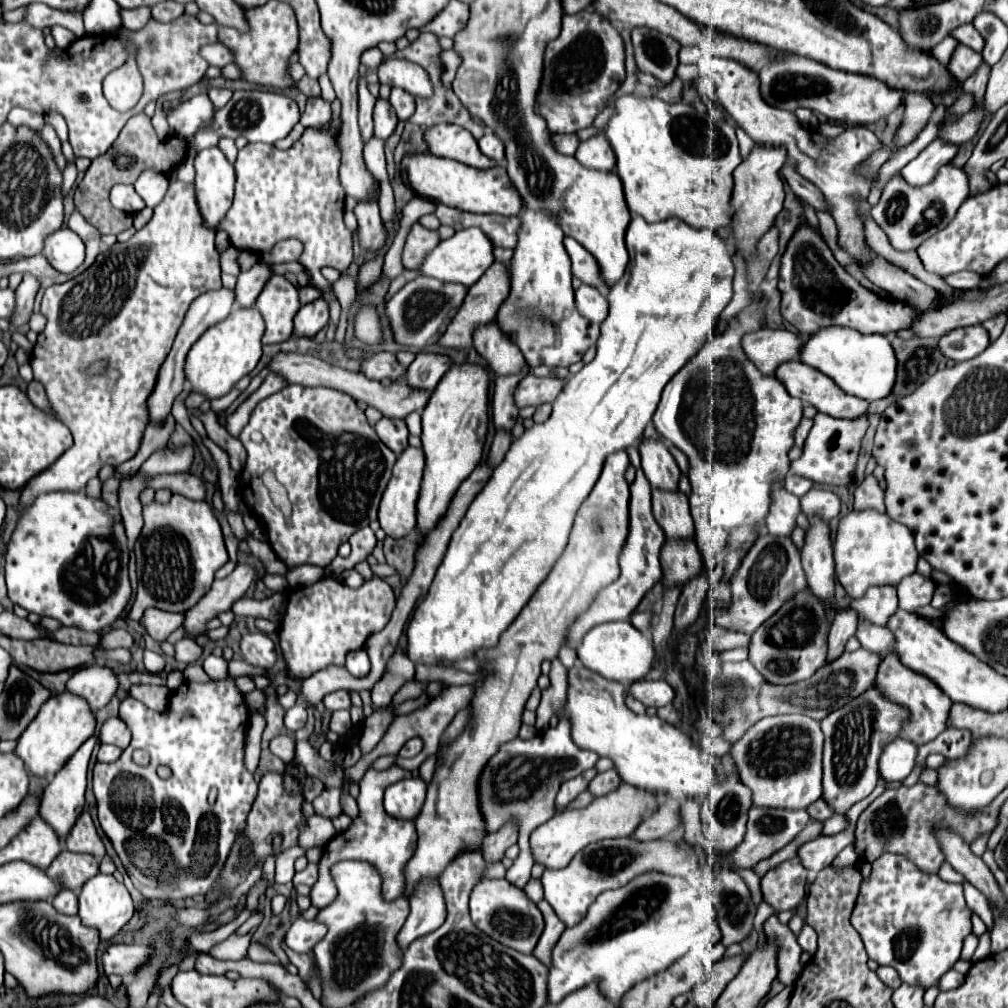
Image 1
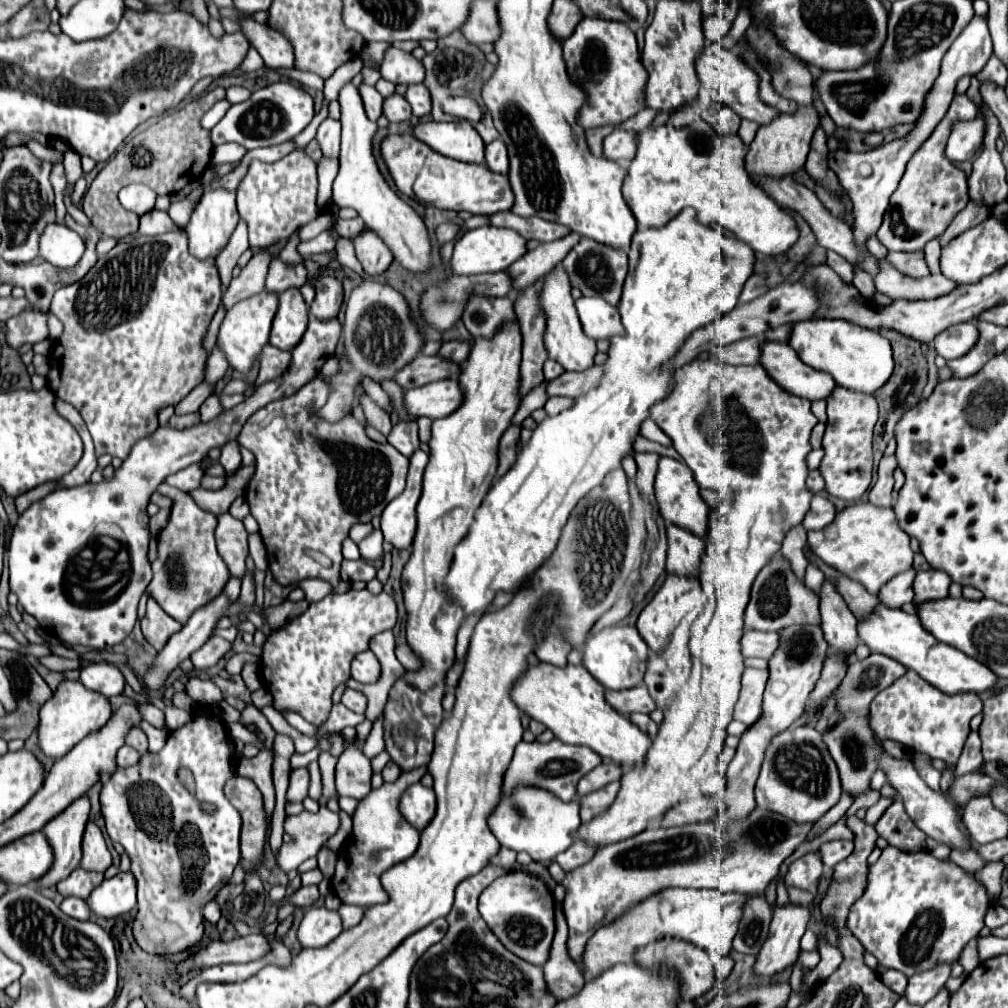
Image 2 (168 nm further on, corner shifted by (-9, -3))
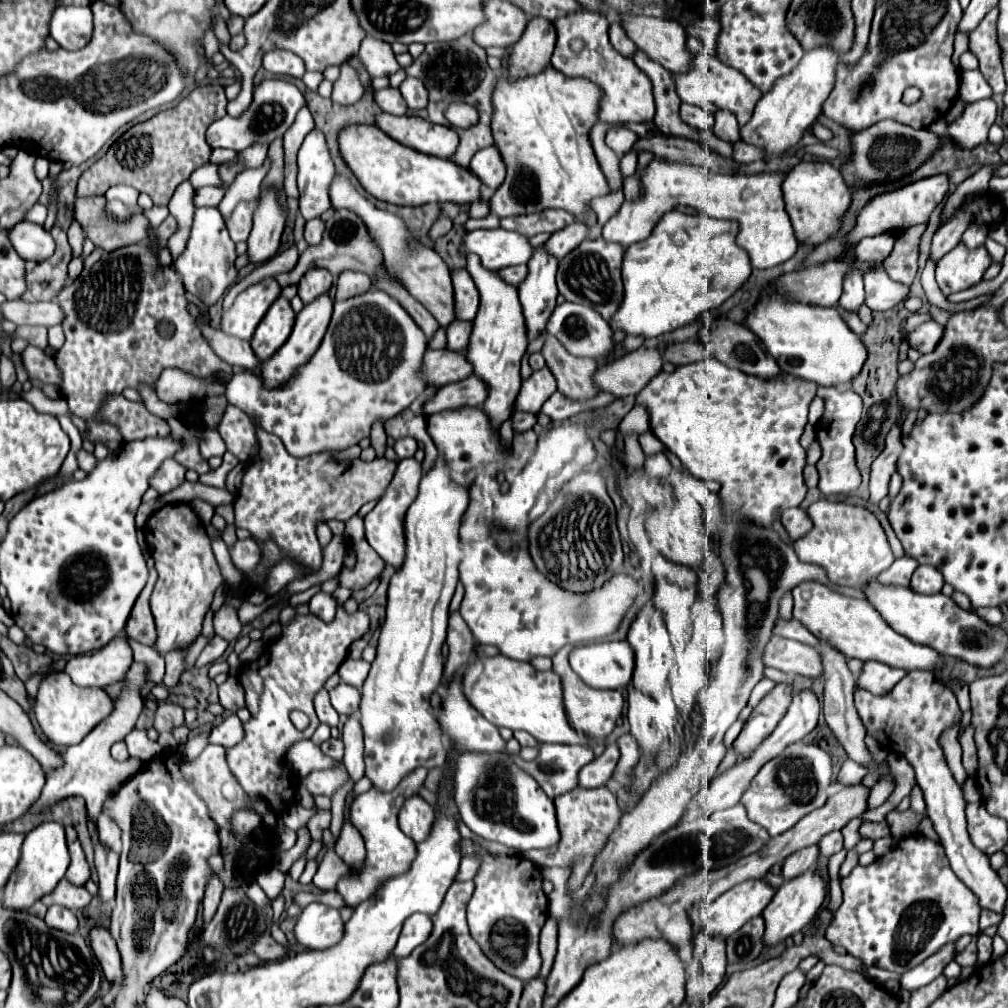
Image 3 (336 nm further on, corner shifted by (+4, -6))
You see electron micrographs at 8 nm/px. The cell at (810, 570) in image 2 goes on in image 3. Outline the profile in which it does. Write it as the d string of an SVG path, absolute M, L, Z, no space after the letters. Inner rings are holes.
M815 580L801 582L797 588L791 590L791 594L793 594L793 620L805 624L809 632L837 648L845 658L859 658L863 662L877 660L893 668L903 668L907 672L911 670L935 672L943 668L943 660L933 648L915 644L909 638L897 634L891 626L883 622L879 612L871 604L867 604L867 600L839 594L833 588L823 588L823 584Z

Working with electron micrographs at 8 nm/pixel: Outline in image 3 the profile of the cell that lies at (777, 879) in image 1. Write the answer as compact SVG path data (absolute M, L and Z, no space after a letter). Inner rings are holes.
M817 844L811 846L811 848L803 848L803 850L795 852L795 854L791 854L785 860L785 864L783 864L783 876L785 876L785 880L791 880L791 878L807 872L809 868L813 868L815 862L817 862L817 858L819 858L819 846Z

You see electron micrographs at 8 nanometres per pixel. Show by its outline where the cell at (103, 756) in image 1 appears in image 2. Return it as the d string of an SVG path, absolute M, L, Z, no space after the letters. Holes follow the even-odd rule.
M124 745L124 747L120 747L120 749L118 749L116 763L118 763L118 767L130 767L130 765L134 765L134 763L138 761L138 757L140 757L140 753L138 753L136 749L132 749L132 747Z

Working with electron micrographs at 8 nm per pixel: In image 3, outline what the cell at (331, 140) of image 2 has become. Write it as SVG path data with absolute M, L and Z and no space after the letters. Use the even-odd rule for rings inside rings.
M319 130L307 134L305 142L299 148L297 156L299 164L299 210L305 220L319 218L325 210L331 208L329 192L331 180L335 176L333 160L329 156L329 148L325 136Z

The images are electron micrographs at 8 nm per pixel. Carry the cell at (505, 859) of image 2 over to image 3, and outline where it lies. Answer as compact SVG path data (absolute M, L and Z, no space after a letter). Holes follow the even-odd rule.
M475 856L471 858L463 858L461 864L459 864L459 872L455 876L457 882L465 882L465 880L471 880L475 876L475 870L479 868L479 860Z

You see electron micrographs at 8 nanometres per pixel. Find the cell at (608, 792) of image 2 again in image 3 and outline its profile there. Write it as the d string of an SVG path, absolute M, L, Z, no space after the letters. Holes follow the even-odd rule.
M579 786L571 792L565 792L563 796L555 798L555 814L557 814L557 824L559 824L559 834L561 834L559 844L555 844L551 848L543 848L543 850L531 850L531 852L525 852L523 856L539 868L573 866L571 868L573 872L567 880L567 890L573 892L575 888L579 888L579 884L583 884L587 872L591 870L595 856L607 842L609 834L617 828L623 812L619 808L617 796L607 786L599 786L599 788L591 788L591 790Z

